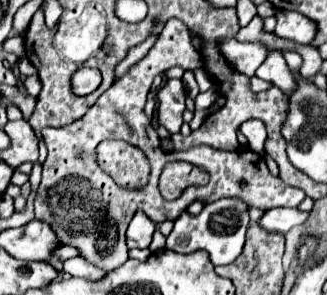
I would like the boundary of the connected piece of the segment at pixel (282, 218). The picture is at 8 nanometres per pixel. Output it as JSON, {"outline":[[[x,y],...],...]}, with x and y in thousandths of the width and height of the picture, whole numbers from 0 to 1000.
{"outline":[[[844,702],[844,708],[820,708],[807,715],[807,729],[795,736],[789,763],[813,783],[850,783],[850,790],[881,790],[893,769],[924,763],[942,742],[936,715],[917,708],[869,708],[869,702]]]}

